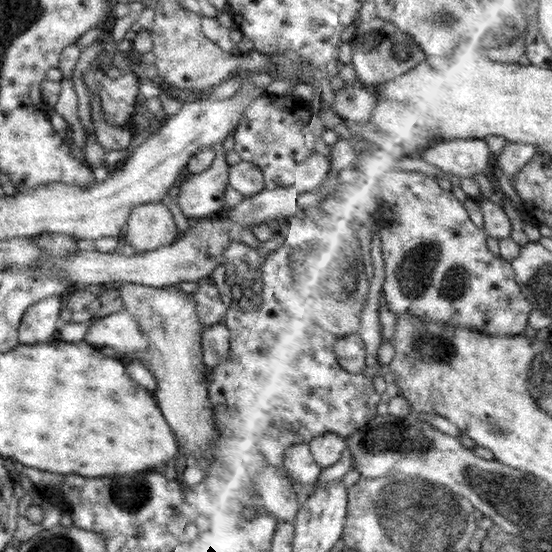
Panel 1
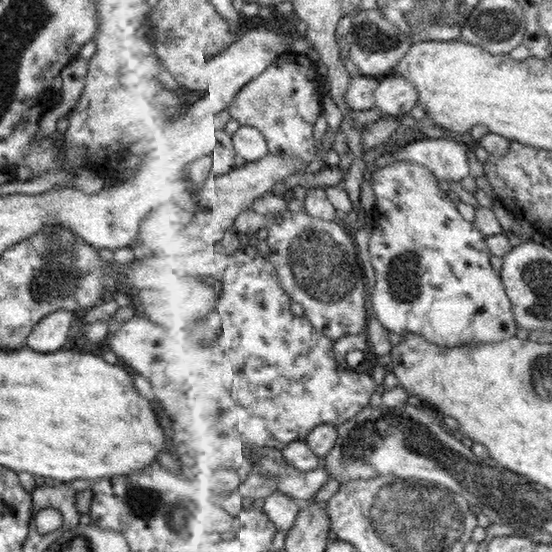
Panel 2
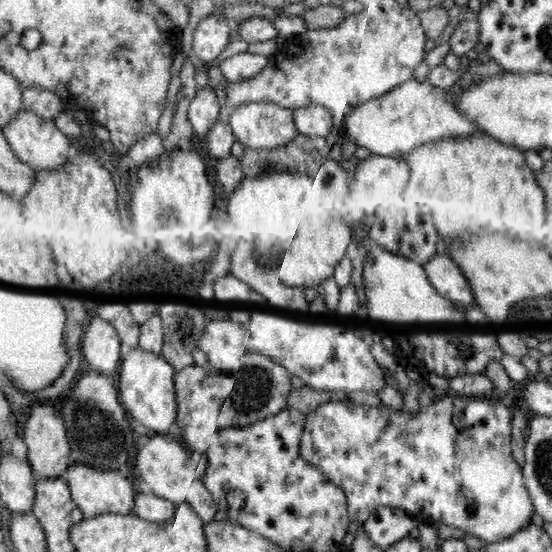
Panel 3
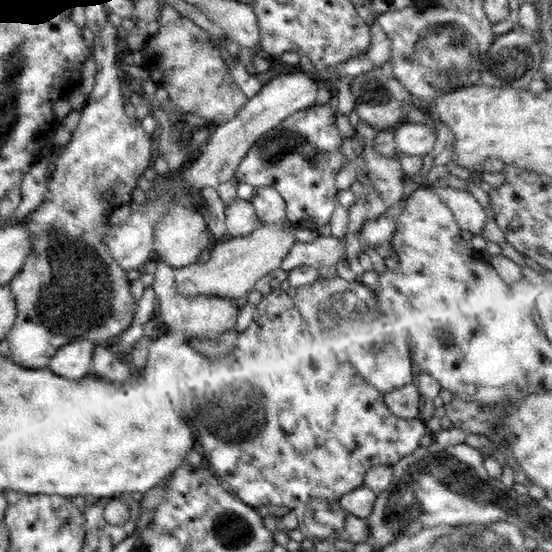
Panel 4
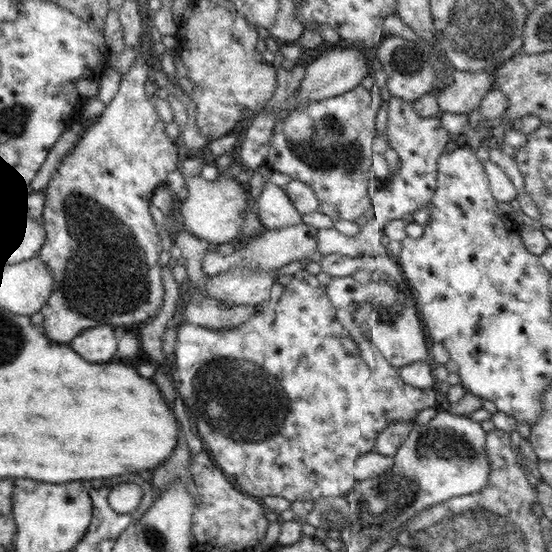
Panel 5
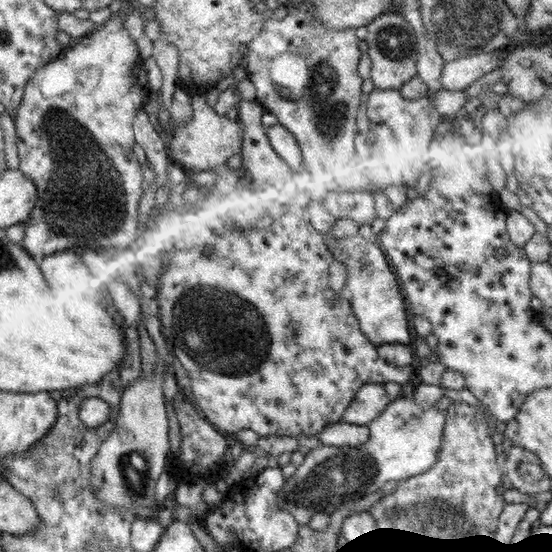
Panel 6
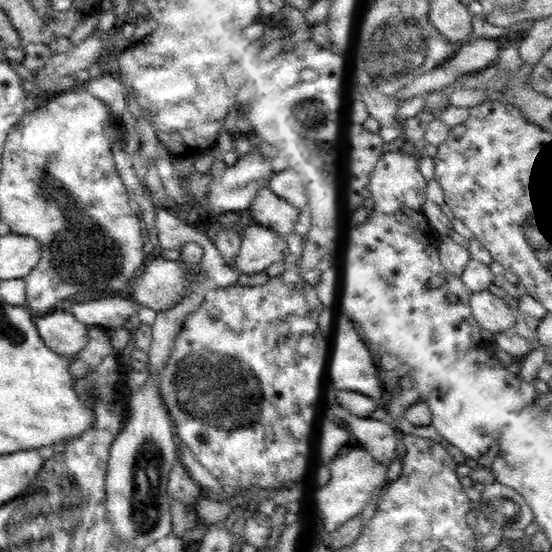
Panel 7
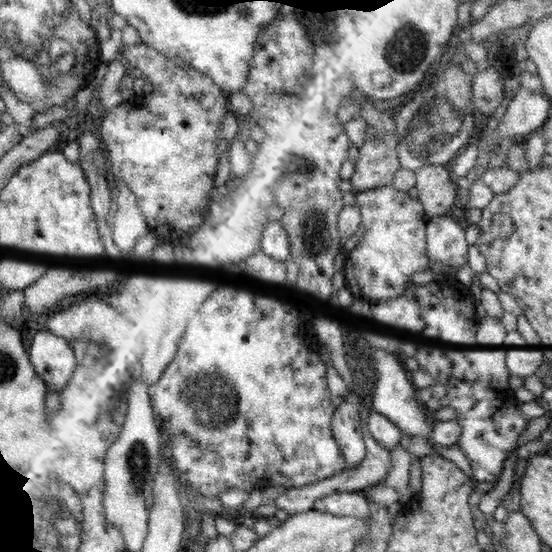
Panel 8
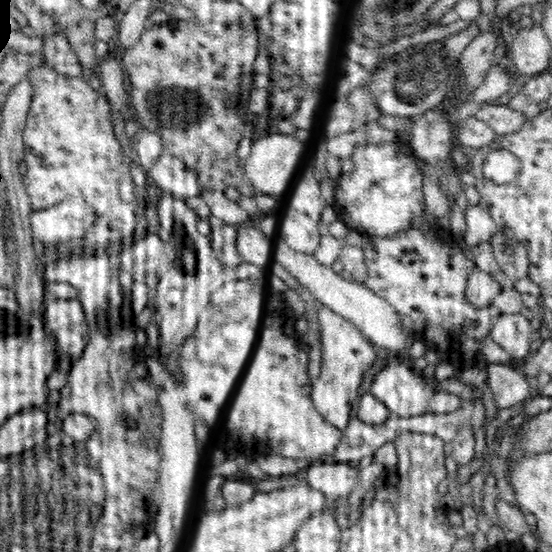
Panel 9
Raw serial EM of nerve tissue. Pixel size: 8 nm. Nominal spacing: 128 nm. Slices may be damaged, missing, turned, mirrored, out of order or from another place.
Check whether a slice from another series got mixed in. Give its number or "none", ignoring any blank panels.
3

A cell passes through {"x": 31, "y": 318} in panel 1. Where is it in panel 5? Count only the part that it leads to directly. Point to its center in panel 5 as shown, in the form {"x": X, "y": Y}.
{"x": 97, "y": 345}

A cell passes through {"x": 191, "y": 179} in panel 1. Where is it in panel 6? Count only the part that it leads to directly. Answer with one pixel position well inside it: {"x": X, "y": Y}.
{"x": 268, "y": 170}

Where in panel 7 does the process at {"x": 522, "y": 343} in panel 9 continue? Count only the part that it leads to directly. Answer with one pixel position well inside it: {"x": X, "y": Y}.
{"x": 492, "y": 315}

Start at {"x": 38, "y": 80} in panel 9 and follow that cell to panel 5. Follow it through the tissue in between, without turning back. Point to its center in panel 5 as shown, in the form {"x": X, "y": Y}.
{"x": 101, "y": 245}

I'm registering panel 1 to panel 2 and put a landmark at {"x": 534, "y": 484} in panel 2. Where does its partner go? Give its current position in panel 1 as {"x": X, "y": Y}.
{"x": 543, "y": 490}

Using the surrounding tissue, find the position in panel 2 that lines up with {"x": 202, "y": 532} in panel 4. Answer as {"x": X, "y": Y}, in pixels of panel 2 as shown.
{"x": 154, "y": 521}

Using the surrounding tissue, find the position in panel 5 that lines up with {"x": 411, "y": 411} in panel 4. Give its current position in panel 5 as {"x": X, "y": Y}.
{"x": 420, "y": 379}

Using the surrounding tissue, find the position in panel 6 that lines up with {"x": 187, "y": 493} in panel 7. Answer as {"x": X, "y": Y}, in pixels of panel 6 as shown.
{"x": 186, "y": 435}

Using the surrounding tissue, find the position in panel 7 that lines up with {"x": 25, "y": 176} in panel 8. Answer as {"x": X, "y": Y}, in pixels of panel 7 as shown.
{"x": 30, "y": 117}

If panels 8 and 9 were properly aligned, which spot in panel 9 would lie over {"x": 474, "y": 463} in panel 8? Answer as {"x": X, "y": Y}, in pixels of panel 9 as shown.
{"x": 455, "y": 434}

